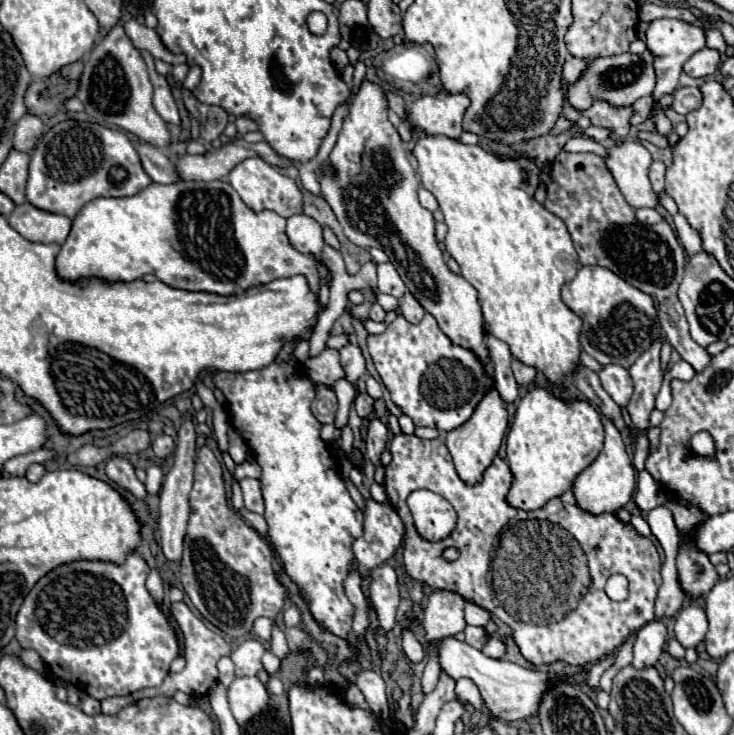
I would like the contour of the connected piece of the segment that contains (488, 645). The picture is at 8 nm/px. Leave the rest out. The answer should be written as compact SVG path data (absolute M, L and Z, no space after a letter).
M489 638L489 640L485 642L485 646L481 648L481 652L483 652L485 656L489 656L489 658L493 658L493 656L503 656L503 654L497 652L497 650L505 650L505 644L503 644L499 638Z

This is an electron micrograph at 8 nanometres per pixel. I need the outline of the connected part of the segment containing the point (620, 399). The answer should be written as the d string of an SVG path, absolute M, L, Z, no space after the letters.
M609 364L599 372L599 380L601 380L601 386L605 388L605 392L621 408L625 408L629 404L629 398L633 394L633 380L625 368L621 368L617 364Z

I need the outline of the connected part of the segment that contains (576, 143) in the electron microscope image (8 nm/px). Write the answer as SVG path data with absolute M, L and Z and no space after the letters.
M573 136L567 140L567 144L563 146L565 152L595 152L599 156L605 156L605 148L595 142L593 138L585 138L585 136Z

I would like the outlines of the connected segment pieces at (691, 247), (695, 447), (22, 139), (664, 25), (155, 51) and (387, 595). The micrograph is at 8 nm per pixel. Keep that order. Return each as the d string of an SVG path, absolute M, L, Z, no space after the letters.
M675 214L675 216L673 216L673 222L675 222L677 238L679 238L681 246L685 248L685 252L687 252L689 256L699 254L699 252L701 252L701 236L697 236L697 230L693 230L693 228L689 226L689 222L685 220L685 216L681 216L681 214Z
M697 432L691 436L689 440L689 452L693 456L703 456L703 458L713 458L717 448L715 448L715 440L709 432Z
M25 114L17 126L15 126L15 138L13 138L13 148L19 152L29 152L35 148L39 136L43 132L43 122L37 120L37 116Z
M661 18L661 20L653 20L645 32L645 44L653 54L653 68L655 68L655 76L657 76L657 86L653 90L653 98L659 100L663 94L673 94L677 90L677 82L679 82L679 74L683 70L683 64L701 48L705 48L705 34L701 28L687 24L683 20L669 20L669 18Z
M129 20L123 24L123 30L137 50L147 50L147 52L151 52L153 58L165 60L169 64L183 64L185 62L185 56L181 56L181 54L173 56L171 52L165 52L165 46L161 44L161 38L157 36L157 32L147 28L145 24L139 24L137 20Z
M387 564L371 572L371 602L377 608L381 628L385 632L391 632L395 626L395 612L399 606L399 588L395 570Z

